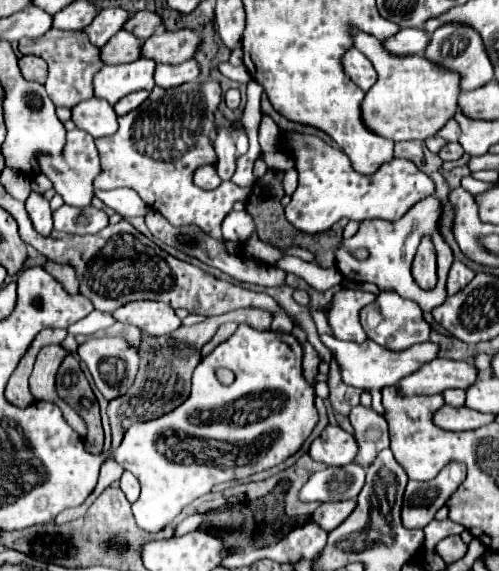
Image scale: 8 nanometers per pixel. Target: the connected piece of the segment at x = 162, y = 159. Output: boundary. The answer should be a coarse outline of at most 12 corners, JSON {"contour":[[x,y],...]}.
{"contour":[[216,81],[154,87],[96,139],[102,191],[130,187],[210,237],[250,189],[216,161]]}

